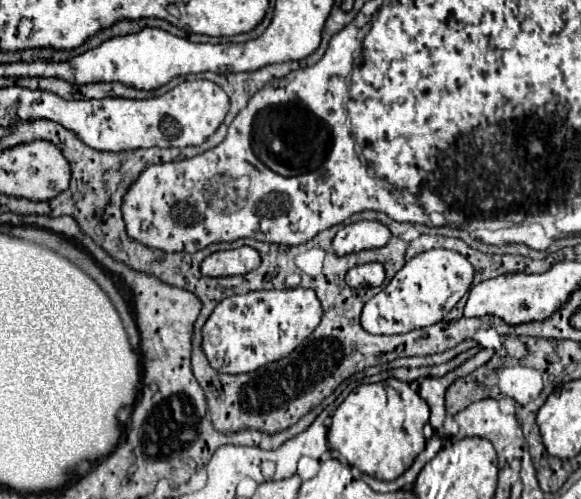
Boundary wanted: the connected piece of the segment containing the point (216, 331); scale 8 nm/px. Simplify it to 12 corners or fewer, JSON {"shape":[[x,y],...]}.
{"shape":[[310,288],[224,298],[202,350],[224,374],[288,356],[320,324]]}

